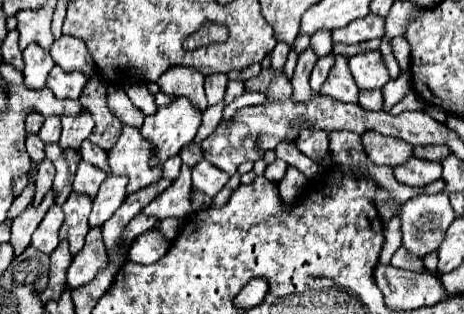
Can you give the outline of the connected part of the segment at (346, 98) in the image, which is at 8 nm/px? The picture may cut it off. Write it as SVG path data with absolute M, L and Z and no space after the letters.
M341 55L335 57L333 71L329 73L329 79L323 83L319 93L325 95L325 97L343 101L343 103L357 103L359 89L353 83L353 77L351 77L351 71L347 67L347 59L345 57L341 57Z

